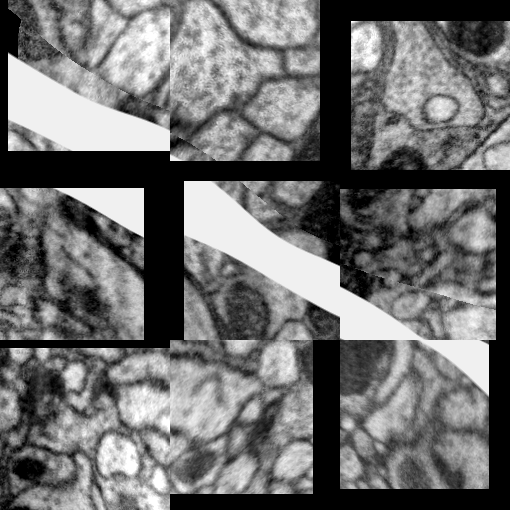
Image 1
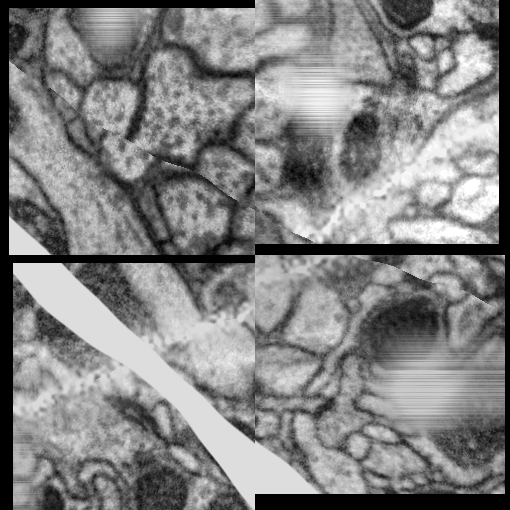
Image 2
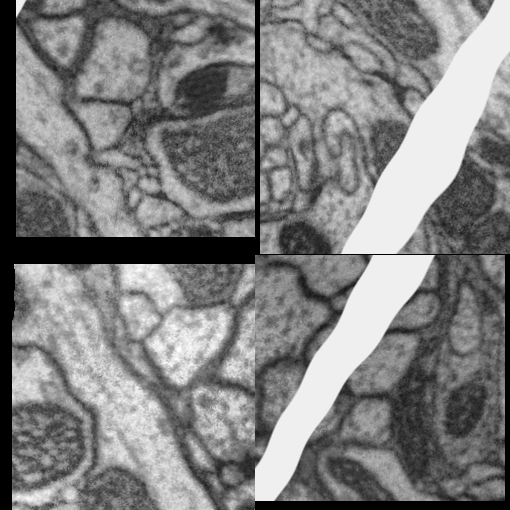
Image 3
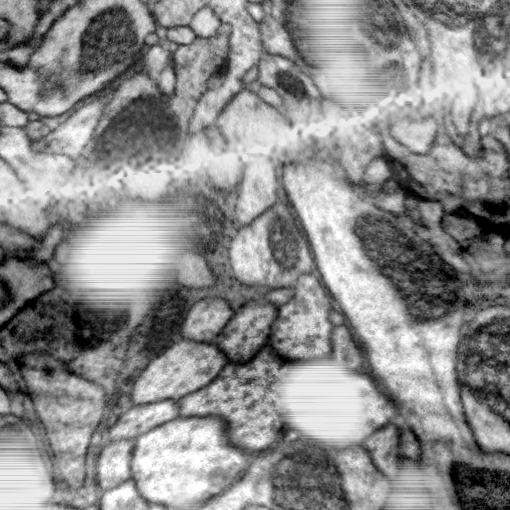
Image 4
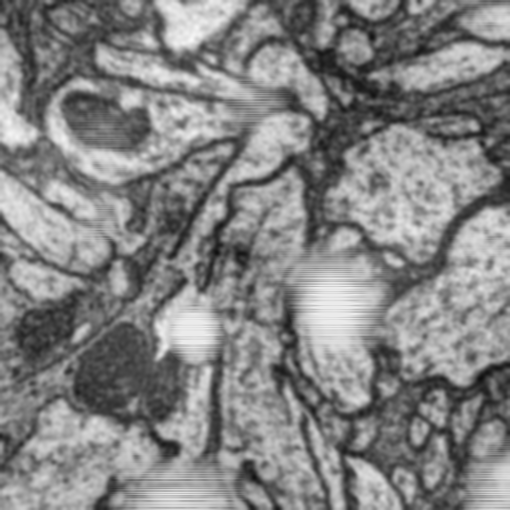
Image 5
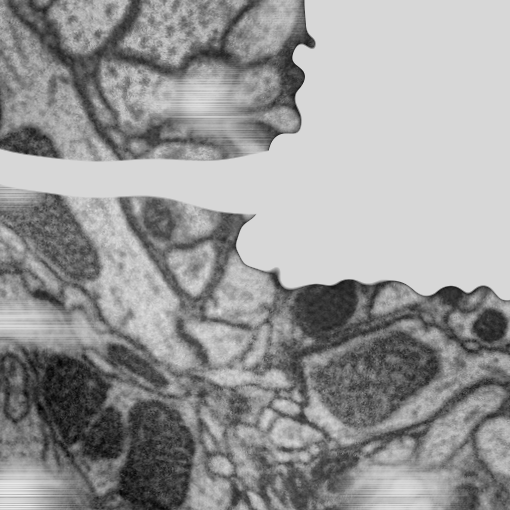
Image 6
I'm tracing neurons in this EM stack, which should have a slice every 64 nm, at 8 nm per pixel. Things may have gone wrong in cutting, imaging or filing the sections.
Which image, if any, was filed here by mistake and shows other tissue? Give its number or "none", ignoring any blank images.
5

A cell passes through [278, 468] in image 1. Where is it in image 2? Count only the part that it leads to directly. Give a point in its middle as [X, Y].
[357, 446]

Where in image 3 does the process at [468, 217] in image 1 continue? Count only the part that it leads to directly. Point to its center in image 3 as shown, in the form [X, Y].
[498, 489]

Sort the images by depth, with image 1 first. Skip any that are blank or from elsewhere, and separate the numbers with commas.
1, 4, 2, 6, 3

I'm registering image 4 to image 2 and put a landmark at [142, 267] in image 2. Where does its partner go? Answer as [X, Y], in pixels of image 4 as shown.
[371, 306]

